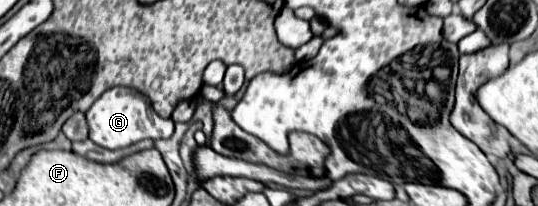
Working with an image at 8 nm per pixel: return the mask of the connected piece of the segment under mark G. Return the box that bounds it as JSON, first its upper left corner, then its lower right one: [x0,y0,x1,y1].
[85,87,173,149]

